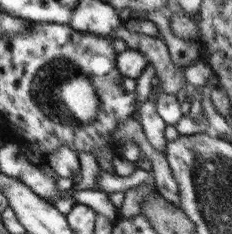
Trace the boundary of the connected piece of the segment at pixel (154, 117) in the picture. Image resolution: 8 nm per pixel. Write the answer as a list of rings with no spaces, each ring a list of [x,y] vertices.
[[[158,79],[157,87],[154,88],[152,86],[148,100],[141,106],[135,117],[141,124],[150,145],[158,150],[158,153],[164,155],[167,140],[165,137],[165,127],[167,124],[164,123],[164,120],[156,112],[156,95],[161,92],[164,93],[164,87],[162,87],[162,81]]]

